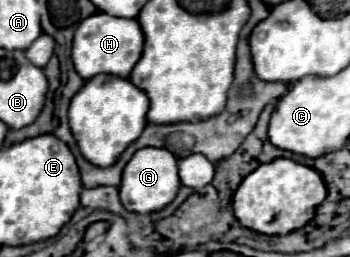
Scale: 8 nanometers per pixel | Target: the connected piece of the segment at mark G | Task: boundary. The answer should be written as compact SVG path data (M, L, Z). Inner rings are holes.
M143 147L125 165L119 191L121 191L121 201L125 209L137 211L137 213L151 213L169 205L175 199L179 187L181 187L181 181L177 175L177 157L169 149Z

